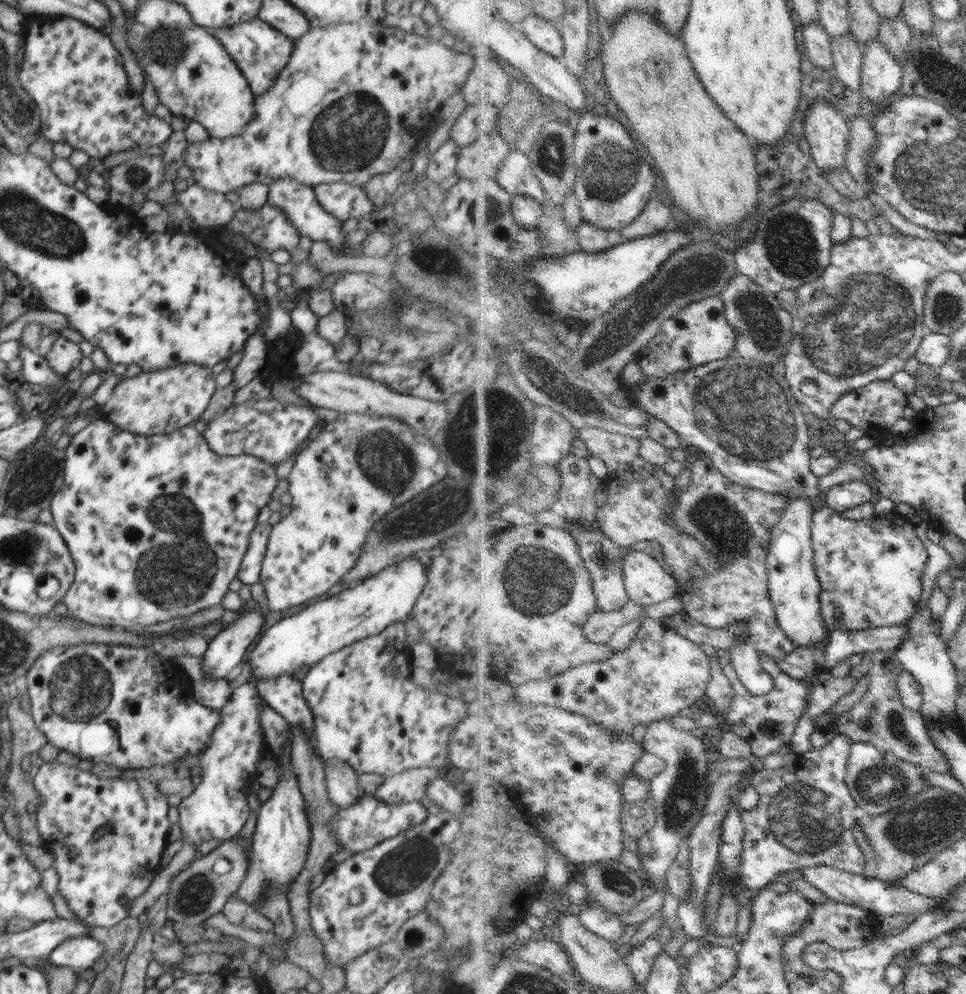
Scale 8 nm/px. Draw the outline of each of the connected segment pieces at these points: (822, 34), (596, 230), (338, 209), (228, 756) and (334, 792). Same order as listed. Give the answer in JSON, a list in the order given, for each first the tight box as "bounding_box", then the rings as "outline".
[{"bounding_box":[804,21,834,70],"outline":[[[821,21],[809,24],[804,28],[804,36],[806,37],[806,48],[811,54],[811,59],[819,67],[834,70],[834,38],[824,24]]]},{"bounding_box":[577,220,626,253],"outline":[[[584,220],[577,232],[582,250],[589,253],[604,252],[626,242],[626,236],[620,229],[603,229]]]},{"bounding_box":[313,183,377,222],"outline":[[[321,183],[313,189],[324,212],[341,222],[348,218],[364,218],[377,209],[363,187],[348,183]]]},{"bounding_box":[177,682,268,848],"outline":[[[248,682],[236,686],[228,702],[220,710],[221,721],[212,733],[211,743],[198,756],[203,772],[202,781],[177,806],[184,842],[194,843],[198,848],[202,842],[212,839],[230,841],[244,828],[251,810],[242,787],[258,778],[257,762],[268,749],[256,708],[260,701],[264,703],[255,684]]]},{"bounding_box":[323,761,366,809],"outline":[[[346,761],[323,762],[323,771],[329,799],[338,809],[349,807],[360,795],[366,795],[358,786],[357,773]]]}]

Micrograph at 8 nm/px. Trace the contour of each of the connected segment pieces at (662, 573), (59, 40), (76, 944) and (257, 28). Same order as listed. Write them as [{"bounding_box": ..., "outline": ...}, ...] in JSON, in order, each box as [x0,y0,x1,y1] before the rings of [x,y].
[{"bounding_box":[624,551,679,606],"outline":[[[633,551],[624,558],[625,561],[625,585],[632,601],[640,606],[652,606],[660,604],[672,596],[679,596],[679,584],[672,573],[666,572],[666,568],[652,558],[650,554],[642,551]]]},{"bounding_box":[17,15,170,160],"outline":[[[58,15],[24,17],[23,24],[24,61],[17,75],[41,112],[39,134],[100,160],[130,148],[160,147],[170,138],[170,125],[146,111],[141,96],[128,83],[108,34],[77,18]]]},{"bounding_box":[48,936,106,972],"outline":[[[77,936],[67,938],[64,942],[60,943],[48,957],[56,967],[70,967],[76,972],[84,969],[92,969],[92,965],[100,958],[106,956],[105,948],[96,943],[90,936]]]},{"bounding_box":[210,17,293,95],"outline":[[[254,17],[248,22],[212,29],[210,32],[222,43],[231,59],[236,63],[254,95],[266,92],[273,80],[283,71],[293,49],[293,40],[272,25]]]}]

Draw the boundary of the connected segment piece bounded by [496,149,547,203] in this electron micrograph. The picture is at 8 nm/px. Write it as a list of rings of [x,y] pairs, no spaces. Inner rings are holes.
[[[512,149],[496,180],[514,196],[526,195],[546,202],[547,192],[528,153]]]

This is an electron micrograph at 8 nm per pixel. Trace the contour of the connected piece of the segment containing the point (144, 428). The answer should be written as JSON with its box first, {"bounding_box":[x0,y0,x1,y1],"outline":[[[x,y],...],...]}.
{"bounding_box":[99,363,216,435],"outline":[[[192,363],[153,373],[142,371],[142,373],[133,378],[127,378],[126,376],[118,378],[119,382],[114,387],[108,402],[99,407],[99,409],[102,417],[112,421],[119,429],[130,431],[134,435],[165,435],[190,425],[194,426],[212,403],[216,390],[216,378],[212,376],[211,370]]]}

